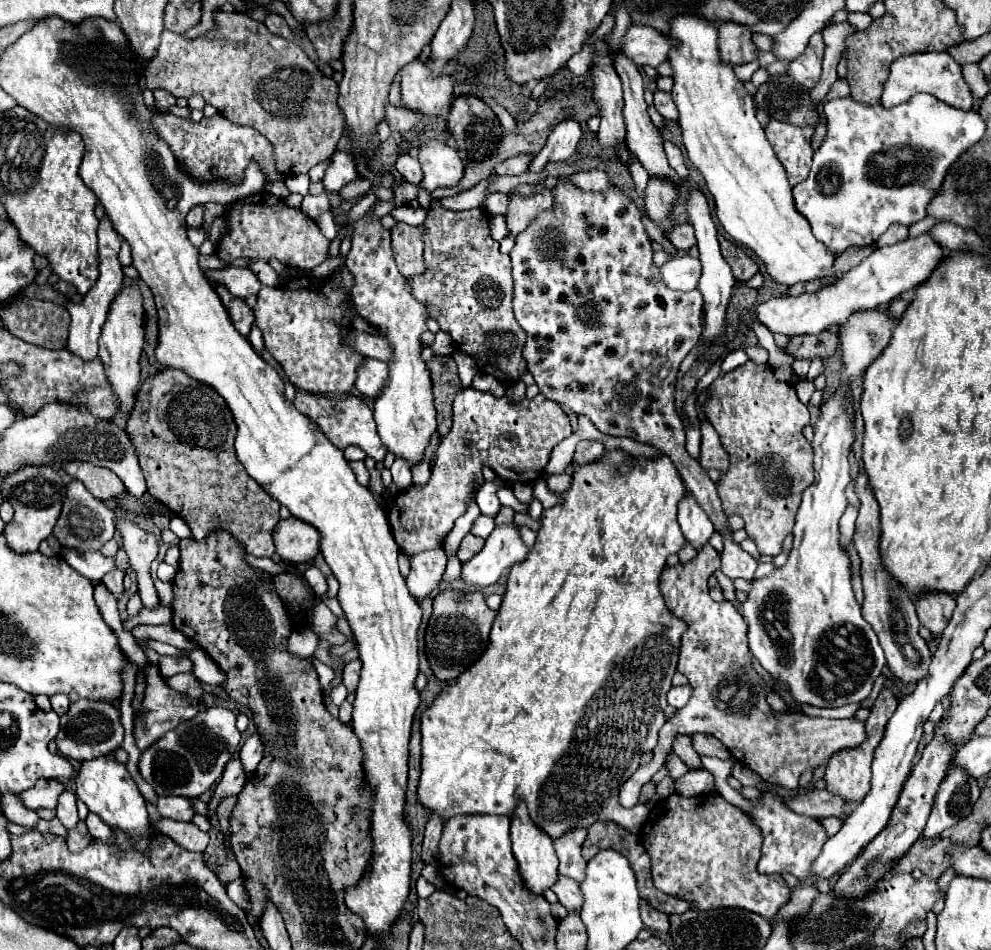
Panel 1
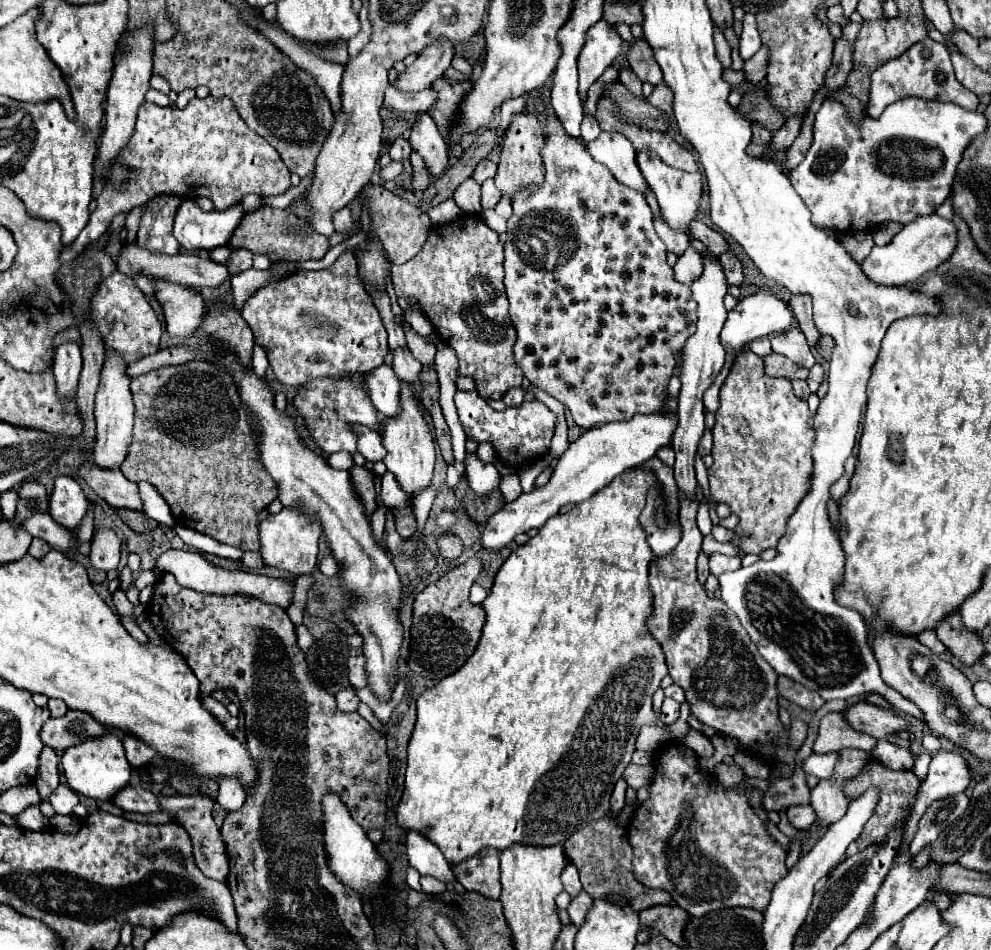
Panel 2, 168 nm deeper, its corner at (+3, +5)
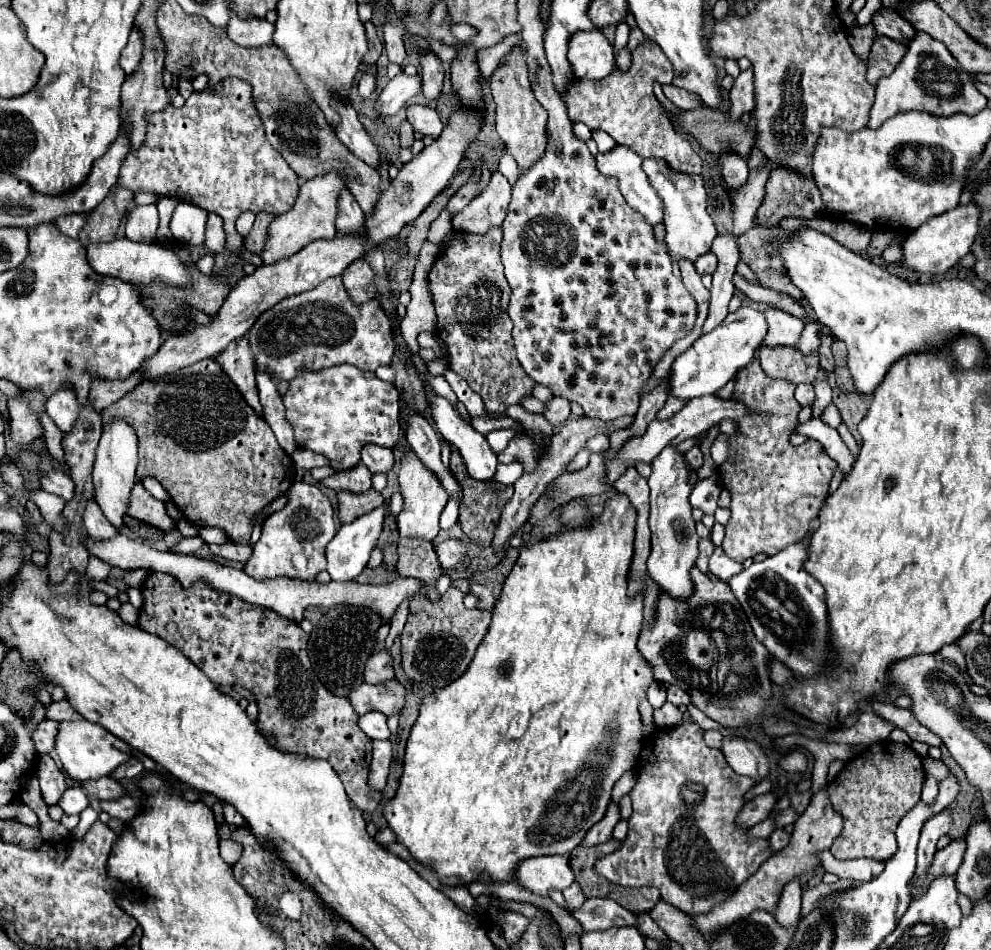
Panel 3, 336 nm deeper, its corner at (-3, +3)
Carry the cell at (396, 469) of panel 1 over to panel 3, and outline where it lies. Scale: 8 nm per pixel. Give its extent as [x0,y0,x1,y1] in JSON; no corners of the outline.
[327,507,385,581]

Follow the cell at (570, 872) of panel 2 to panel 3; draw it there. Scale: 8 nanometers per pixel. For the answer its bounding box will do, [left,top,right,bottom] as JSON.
[563,885,585,913]

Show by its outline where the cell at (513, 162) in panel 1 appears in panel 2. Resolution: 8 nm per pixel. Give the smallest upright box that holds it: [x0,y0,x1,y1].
[473,159,497,183]

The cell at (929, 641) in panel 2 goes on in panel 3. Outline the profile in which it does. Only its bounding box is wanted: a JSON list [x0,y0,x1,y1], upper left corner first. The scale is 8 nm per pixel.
[939,645,967,673]

